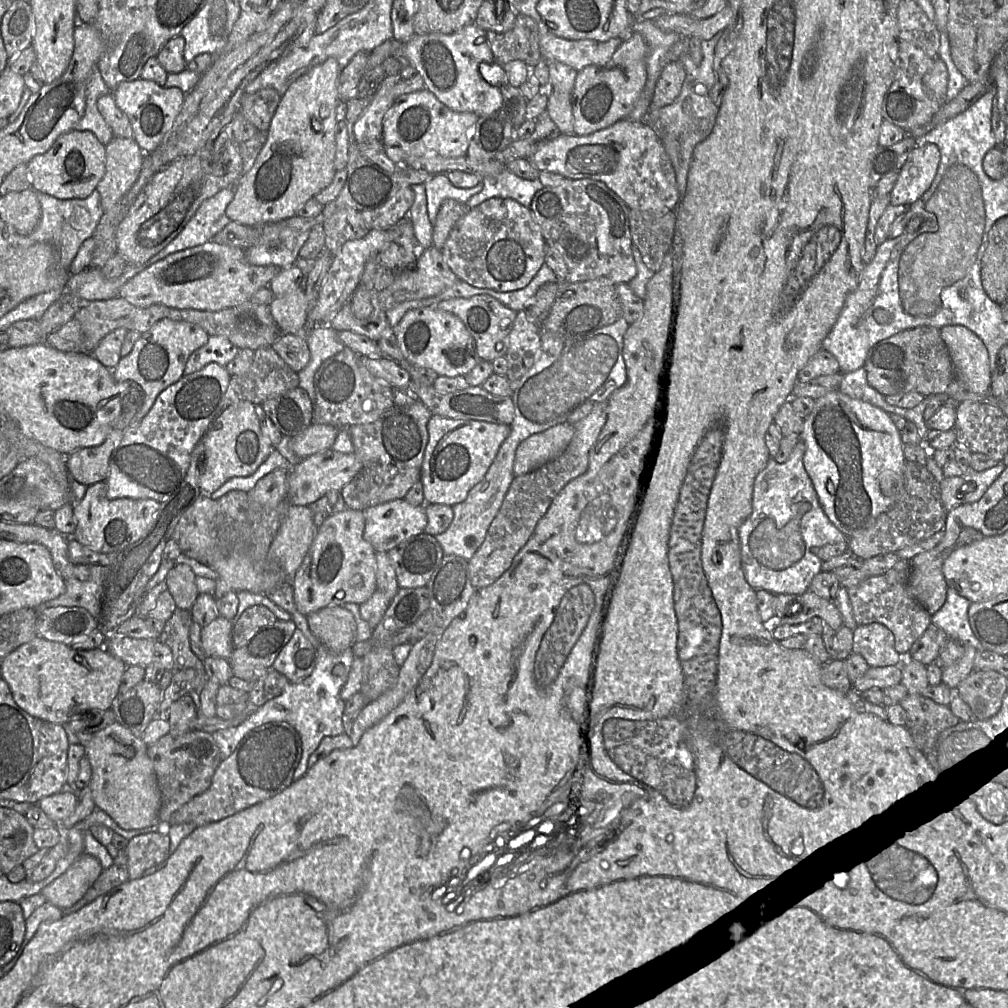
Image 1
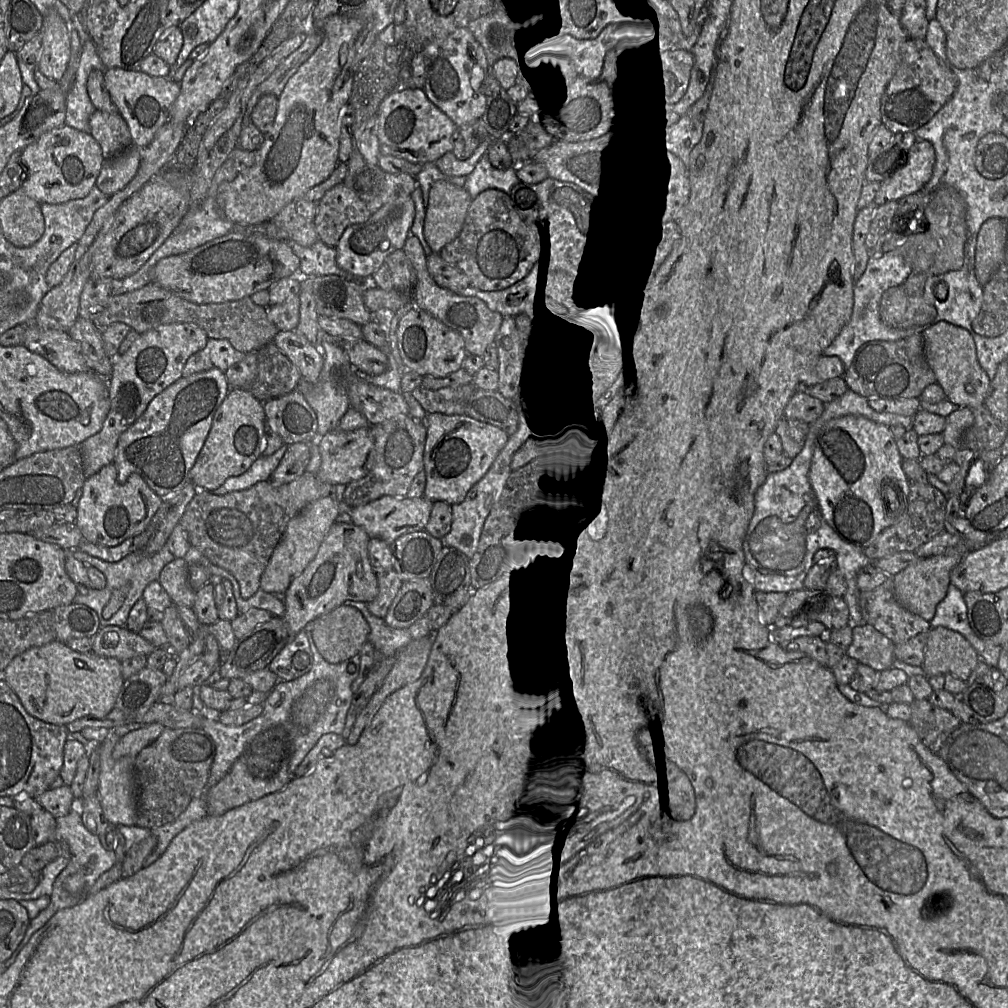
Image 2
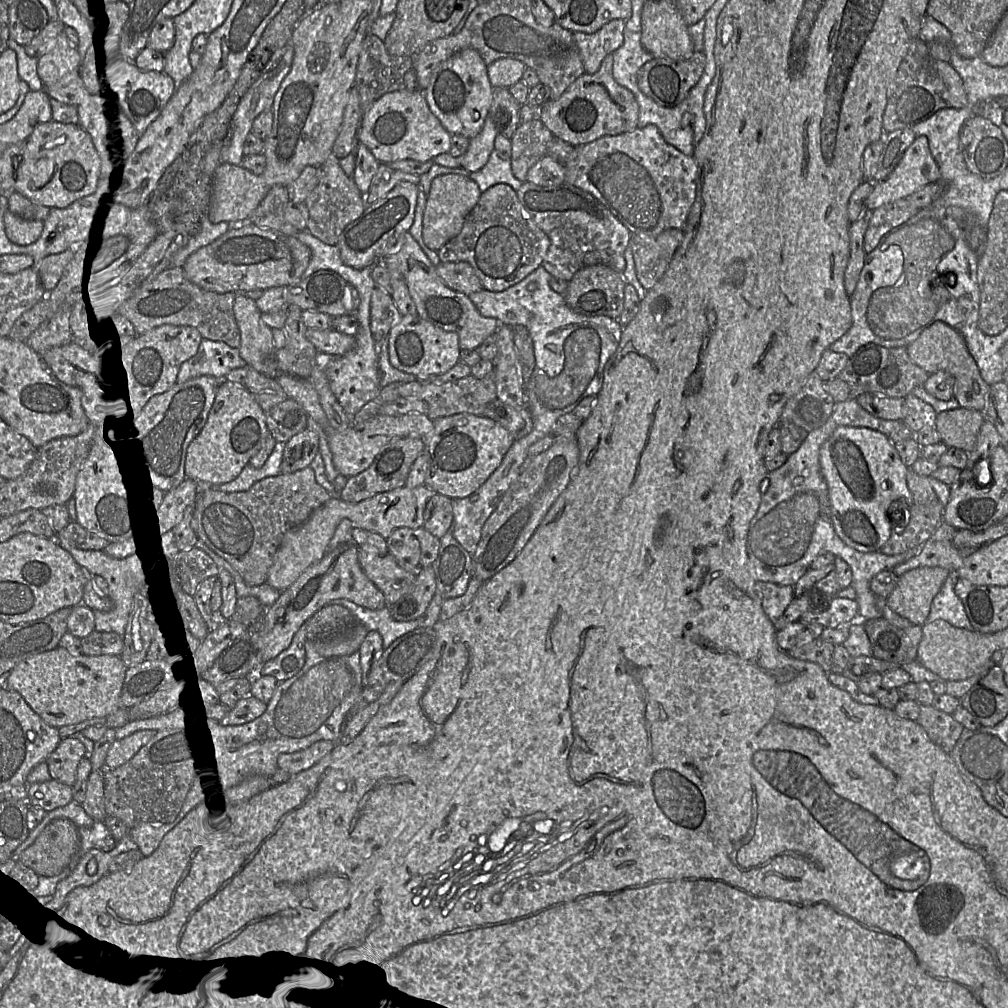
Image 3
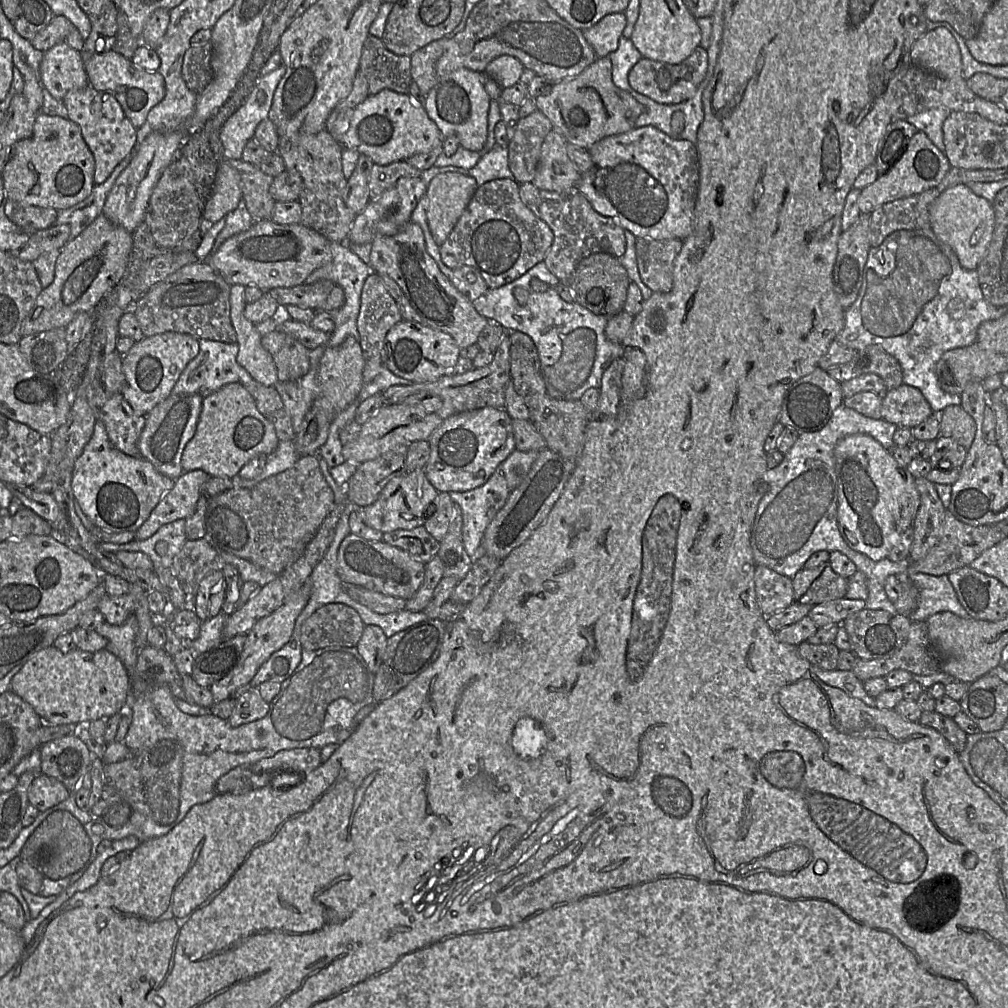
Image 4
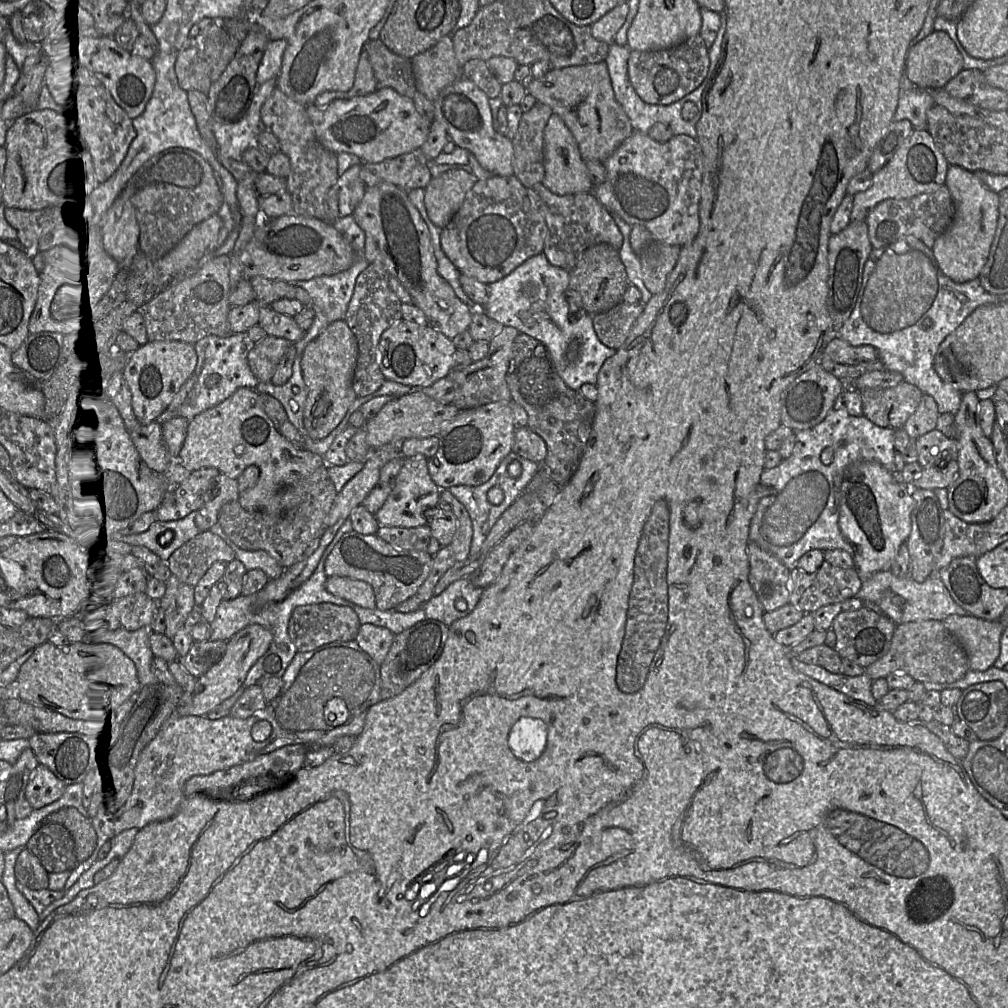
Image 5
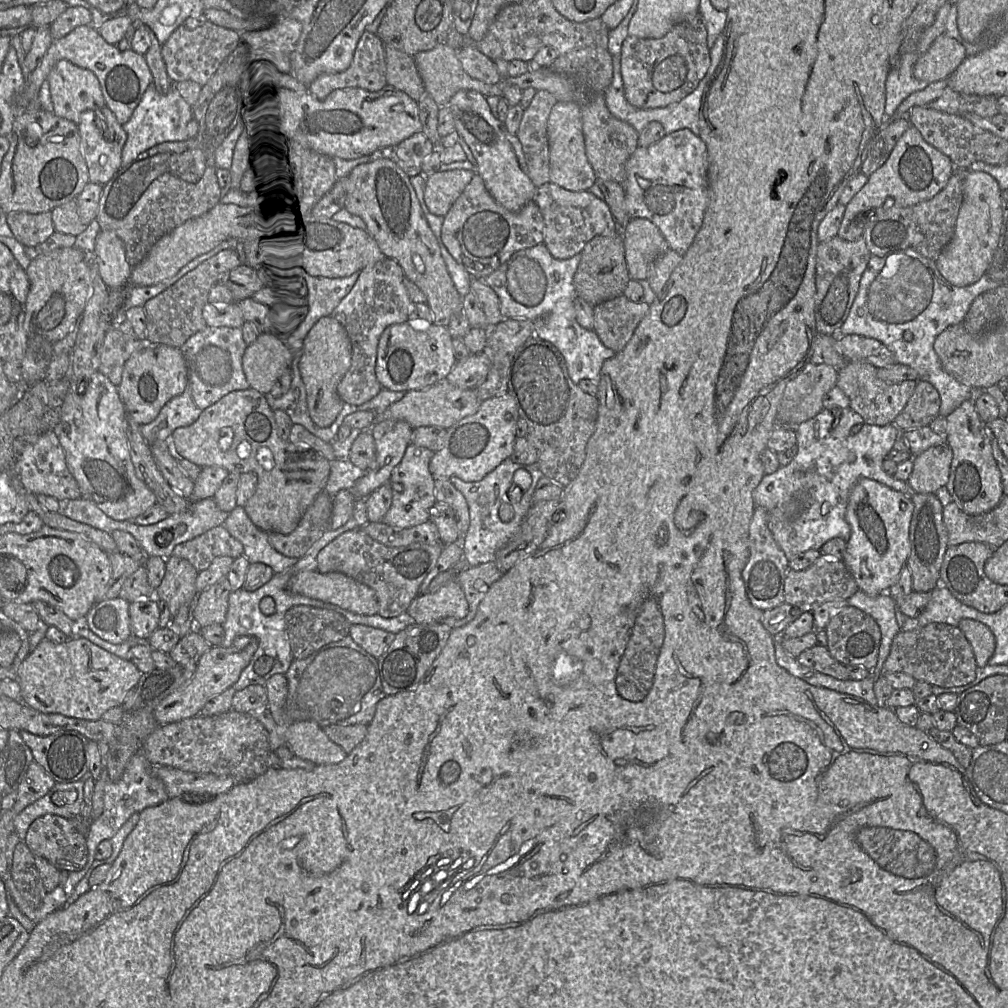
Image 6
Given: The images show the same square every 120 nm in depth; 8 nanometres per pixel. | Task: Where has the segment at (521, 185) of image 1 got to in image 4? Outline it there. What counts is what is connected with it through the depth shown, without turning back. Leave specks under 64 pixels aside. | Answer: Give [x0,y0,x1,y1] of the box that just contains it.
[468,145,514,186]

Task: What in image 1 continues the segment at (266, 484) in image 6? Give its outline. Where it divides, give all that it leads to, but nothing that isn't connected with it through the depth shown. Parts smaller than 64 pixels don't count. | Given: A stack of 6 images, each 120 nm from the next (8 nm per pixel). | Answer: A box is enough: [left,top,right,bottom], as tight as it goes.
[199,401,275,494]

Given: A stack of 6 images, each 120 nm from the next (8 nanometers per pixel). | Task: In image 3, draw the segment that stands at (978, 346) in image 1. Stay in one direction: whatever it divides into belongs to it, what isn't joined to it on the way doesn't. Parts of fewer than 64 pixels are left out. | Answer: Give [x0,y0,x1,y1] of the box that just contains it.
[907,321,990,412]

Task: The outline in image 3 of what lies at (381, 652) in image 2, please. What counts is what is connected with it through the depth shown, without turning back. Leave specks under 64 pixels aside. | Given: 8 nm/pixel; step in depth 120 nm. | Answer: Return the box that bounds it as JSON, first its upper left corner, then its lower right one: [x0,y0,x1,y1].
[343,601,419,648]

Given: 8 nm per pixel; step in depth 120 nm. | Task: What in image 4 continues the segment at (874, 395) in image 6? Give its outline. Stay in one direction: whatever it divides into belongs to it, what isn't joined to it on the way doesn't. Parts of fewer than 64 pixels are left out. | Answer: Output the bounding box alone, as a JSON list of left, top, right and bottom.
[881,384,933,428]

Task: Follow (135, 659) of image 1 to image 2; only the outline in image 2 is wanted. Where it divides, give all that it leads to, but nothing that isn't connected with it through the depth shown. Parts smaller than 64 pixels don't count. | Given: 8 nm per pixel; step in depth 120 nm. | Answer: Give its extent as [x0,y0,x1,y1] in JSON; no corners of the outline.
[92,626,156,662]

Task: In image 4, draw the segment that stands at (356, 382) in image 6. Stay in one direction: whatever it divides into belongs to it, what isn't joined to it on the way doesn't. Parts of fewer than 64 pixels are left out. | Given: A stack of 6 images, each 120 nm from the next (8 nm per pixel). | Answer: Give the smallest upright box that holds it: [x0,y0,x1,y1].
[357,273,402,383]

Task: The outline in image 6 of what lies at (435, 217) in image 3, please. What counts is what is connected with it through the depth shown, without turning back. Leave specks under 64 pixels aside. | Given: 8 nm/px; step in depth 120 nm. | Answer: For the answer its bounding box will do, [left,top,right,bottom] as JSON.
[424,170,474,217]

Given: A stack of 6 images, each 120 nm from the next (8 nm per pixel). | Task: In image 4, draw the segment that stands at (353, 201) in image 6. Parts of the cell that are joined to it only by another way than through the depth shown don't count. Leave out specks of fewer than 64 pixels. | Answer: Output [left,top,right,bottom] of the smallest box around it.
[370,221,489,348]

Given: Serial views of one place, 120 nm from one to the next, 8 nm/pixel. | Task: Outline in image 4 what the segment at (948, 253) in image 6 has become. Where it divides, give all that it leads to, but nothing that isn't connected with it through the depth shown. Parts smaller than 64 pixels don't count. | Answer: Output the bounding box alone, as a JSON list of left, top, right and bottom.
[929,184,995,270]

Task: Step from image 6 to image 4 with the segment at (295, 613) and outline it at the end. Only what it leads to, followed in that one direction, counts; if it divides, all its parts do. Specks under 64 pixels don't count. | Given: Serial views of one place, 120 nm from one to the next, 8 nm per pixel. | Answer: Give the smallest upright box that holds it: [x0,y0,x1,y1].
[301,603,365,651]

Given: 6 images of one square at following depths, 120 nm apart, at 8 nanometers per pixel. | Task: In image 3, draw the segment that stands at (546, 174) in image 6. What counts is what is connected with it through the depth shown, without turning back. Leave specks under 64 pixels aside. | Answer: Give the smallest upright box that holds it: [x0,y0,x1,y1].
[511,119,554,182]

